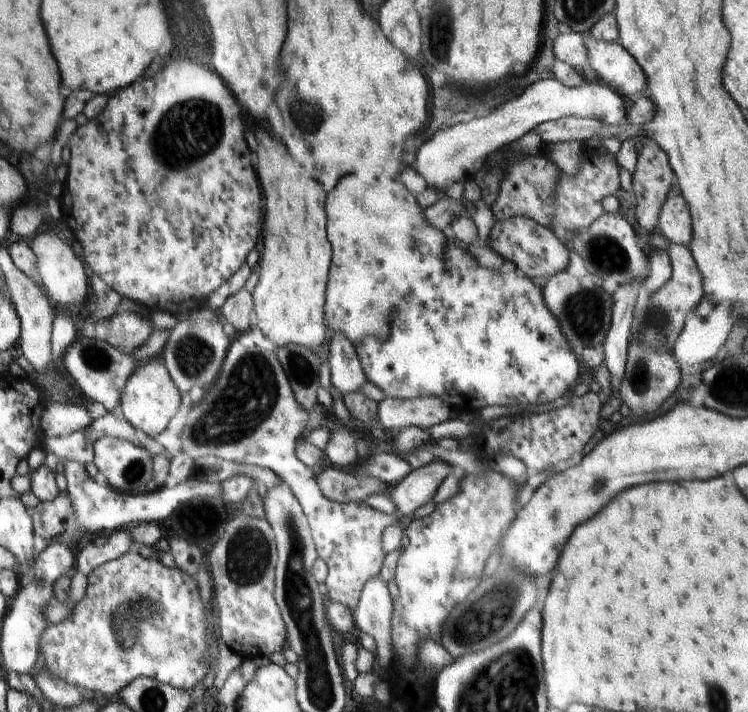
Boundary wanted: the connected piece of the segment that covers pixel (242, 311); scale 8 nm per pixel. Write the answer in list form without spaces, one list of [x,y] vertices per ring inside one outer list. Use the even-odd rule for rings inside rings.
[[[242,288],[225,300],[218,313],[229,331],[244,332],[253,327],[253,308],[252,293]]]

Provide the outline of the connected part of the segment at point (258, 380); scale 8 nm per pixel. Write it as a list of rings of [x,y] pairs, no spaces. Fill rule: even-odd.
[[[236,340],[232,342],[226,353],[224,364],[218,374],[218,382],[206,392],[204,400],[194,404],[188,413],[185,425],[180,432],[182,451],[193,461],[212,454],[226,461],[267,468],[282,478],[290,486],[292,494],[295,494],[296,500],[306,514],[317,556],[327,564],[328,572],[325,580],[328,589],[327,596],[342,602],[344,606],[354,611],[366,582],[370,578],[380,577],[380,569],[385,557],[382,550],[384,530],[388,526],[402,525],[402,523],[399,523],[397,515],[378,511],[364,501],[340,504],[328,500],[322,494],[316,480],[316,473],[298,460],[295,453],[300,434],[304,432],[308,419],[308,411],[296,402],[288,377],[282,370],[275,353],[260,349],[246,349]]]

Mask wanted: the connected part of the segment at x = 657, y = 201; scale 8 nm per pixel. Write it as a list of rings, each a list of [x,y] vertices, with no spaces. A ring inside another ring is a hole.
[[[643,137],[641,140],[642,150],[638,154],[638,162],[632,173],[632,186],[637,198],[635,216],[638,225],[642,226],[644,230],[654,233],[658,231],[658,220],[662,205],[666,202],[667,196],[671,194],[670,186],[672,186],[674,172],[670,168],[666,154],[652,138]]]

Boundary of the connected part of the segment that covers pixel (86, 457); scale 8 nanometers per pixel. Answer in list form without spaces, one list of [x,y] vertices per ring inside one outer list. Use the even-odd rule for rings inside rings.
[[[76,431],[64,438],[45,437],[44,452],[52,452],[56,458],[62,462],[76,460],[80,464],[89,464],[94,462],[94,446],[86,442],[86,436],[82,431]]]

